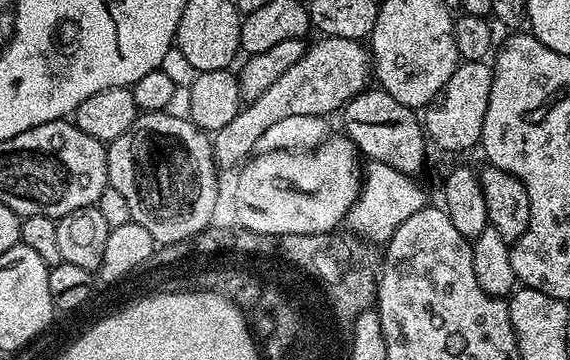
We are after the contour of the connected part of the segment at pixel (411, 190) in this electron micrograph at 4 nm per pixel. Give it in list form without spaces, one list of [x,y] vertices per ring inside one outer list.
[[[370,163],[363,172],[361,193],[357,195],[357,201],[351,206],[347,217],[348,231],[354,237],[364,238],[377,246],[388,242],[395,230],[411,218],[411,214],[426,207],[425,192],[413,180],[416,179],[408,172],[400,172],[386,164]]]

